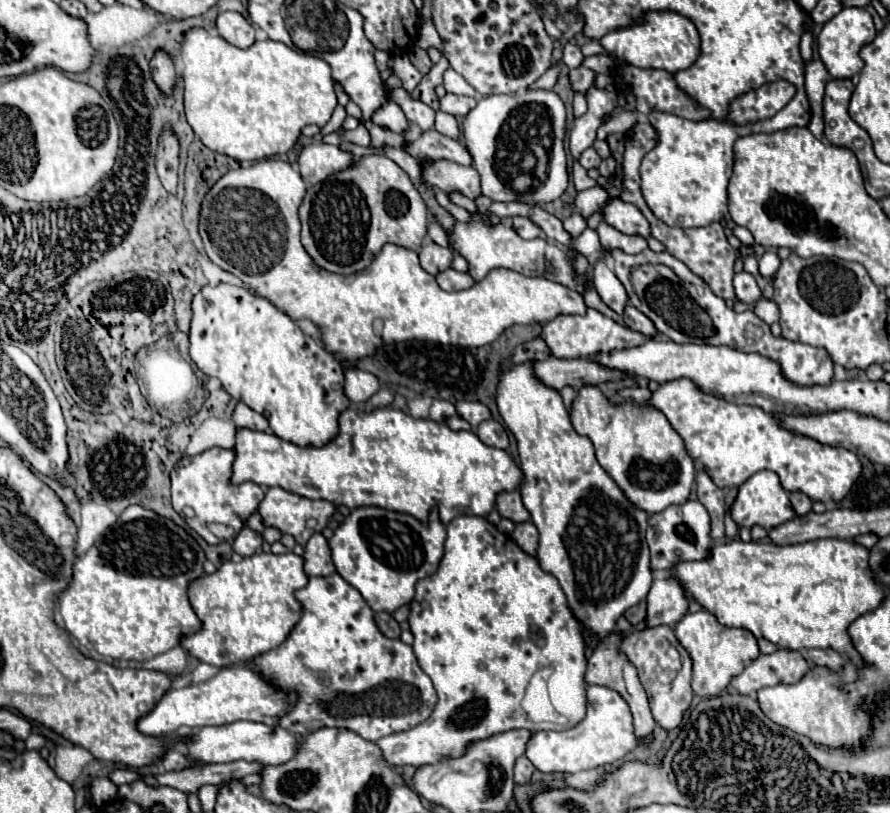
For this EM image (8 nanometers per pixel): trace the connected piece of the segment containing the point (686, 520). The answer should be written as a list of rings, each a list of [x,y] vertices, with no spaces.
[[[688,500],[680,506],[668,506],[666,510],[648,518],[646,542],[650,548],[652,570],[674,570],[680,562],[706,560],[710,556],[710,514],[698,500]]]

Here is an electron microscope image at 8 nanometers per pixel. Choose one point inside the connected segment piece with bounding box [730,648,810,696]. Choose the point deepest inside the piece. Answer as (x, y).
(783, 666)

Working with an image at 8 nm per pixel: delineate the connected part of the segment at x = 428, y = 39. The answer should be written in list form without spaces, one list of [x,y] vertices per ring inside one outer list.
[[[424,4],[422,8],[422,22],[420,22],[420,32],[418,32],[418,46],[420,48],[430,48],[430,46],[436,46],[438,50],[442,50],[442,40],[434,28],[434,22],[432,22],[432,4]]]

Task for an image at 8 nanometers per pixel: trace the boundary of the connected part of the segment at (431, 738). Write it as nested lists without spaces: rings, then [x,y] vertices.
[[[458,516],[446,526],[446,532],[444,558],[436,574],[416,584],[416,596],[410,602],[412,612],[408,618],[414,634],[414,654],[420,668],[432,678],[438,692],[438,704],[432,716],[416,728],[378,740],[390,766],[436,764],[442,756],[462,756],[474,740],[484,740],[498,732],[518,728],[534,730],[534,724],[526,720],[526,714],[520,708],[520,700],[534,672],[544,666],[553,666],[554,669],[548,680],[548,691],[555,710],[566,716],[569,722],[574,716],[585,717],[586,714],[584,674],[587,658],[582,624],[574,620],[558,580],[544,572],[534,556],[522,552],[510,536],[502,534],[482,516]]]

